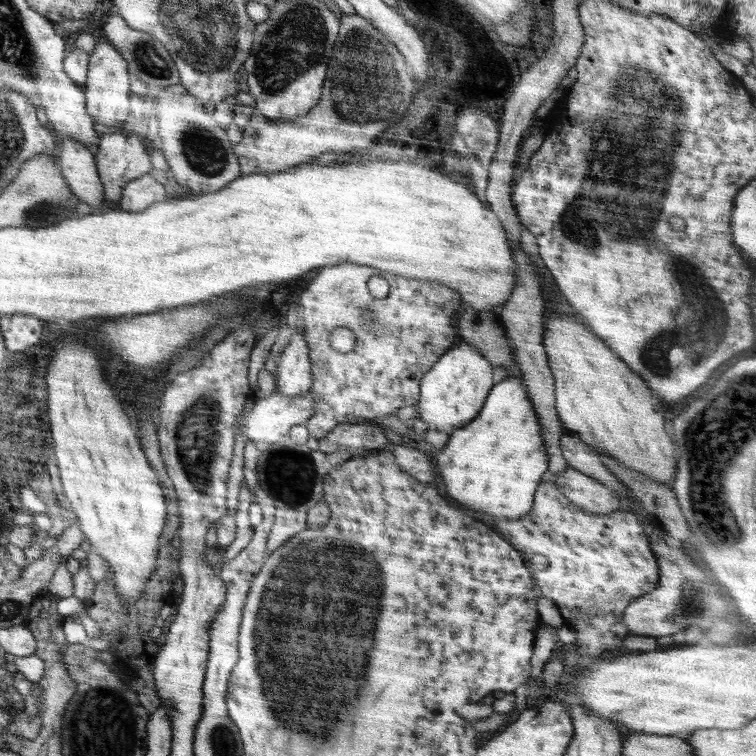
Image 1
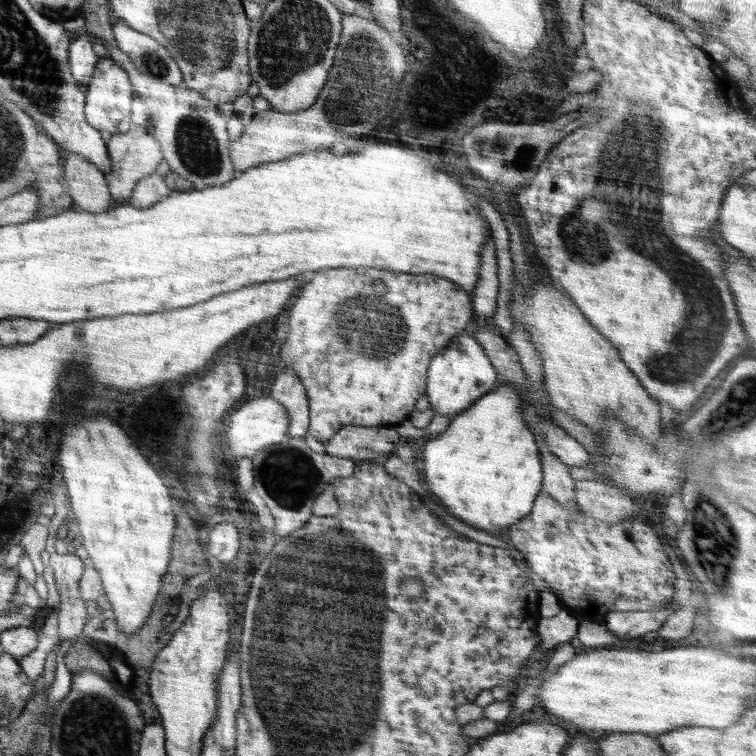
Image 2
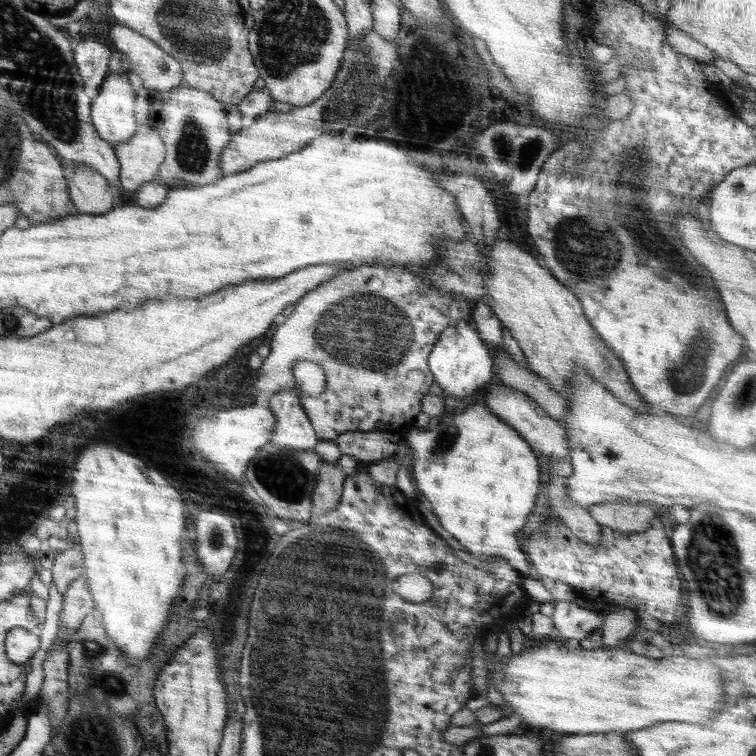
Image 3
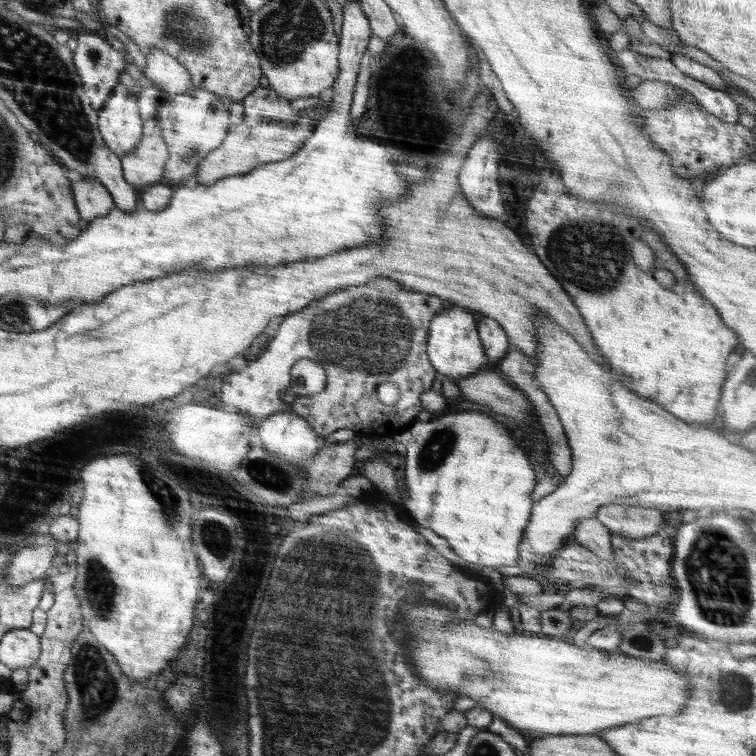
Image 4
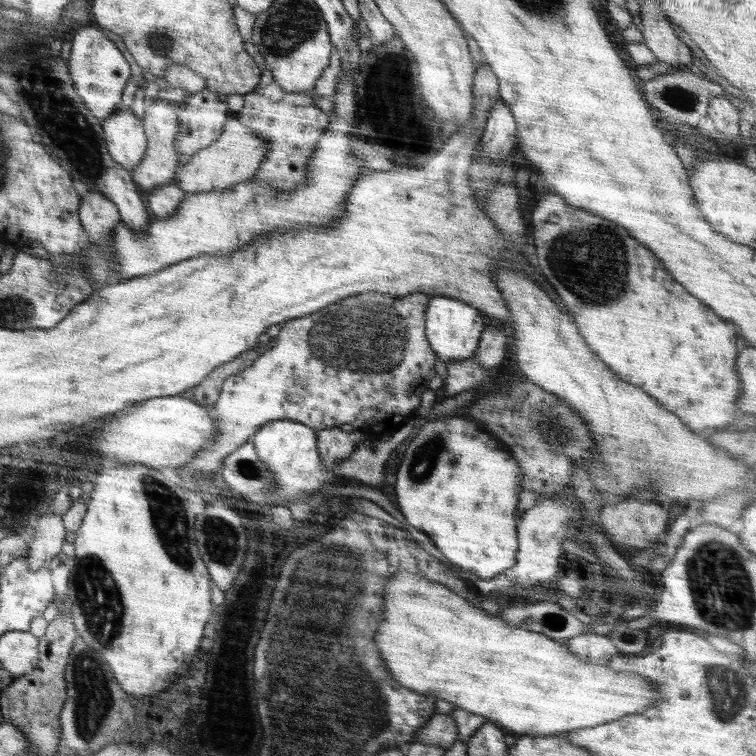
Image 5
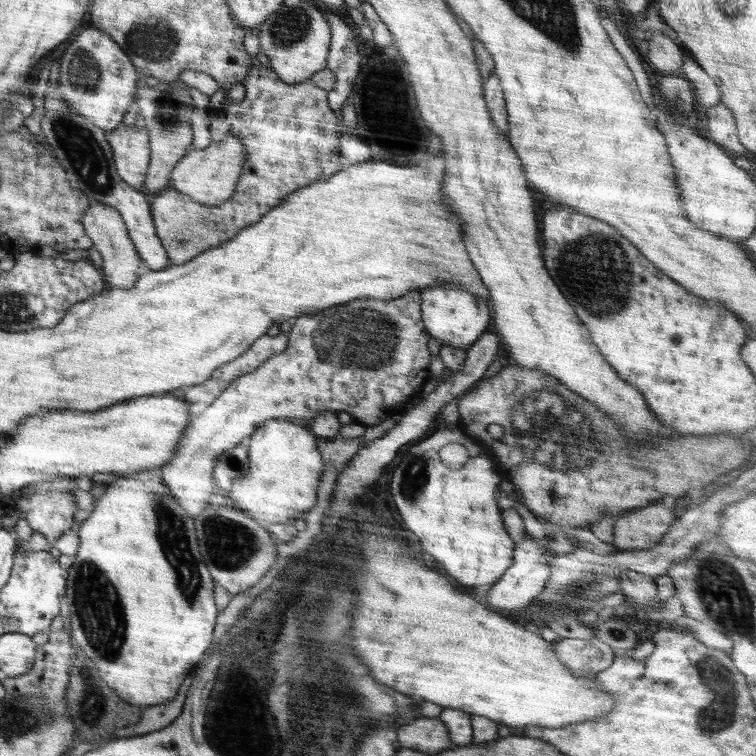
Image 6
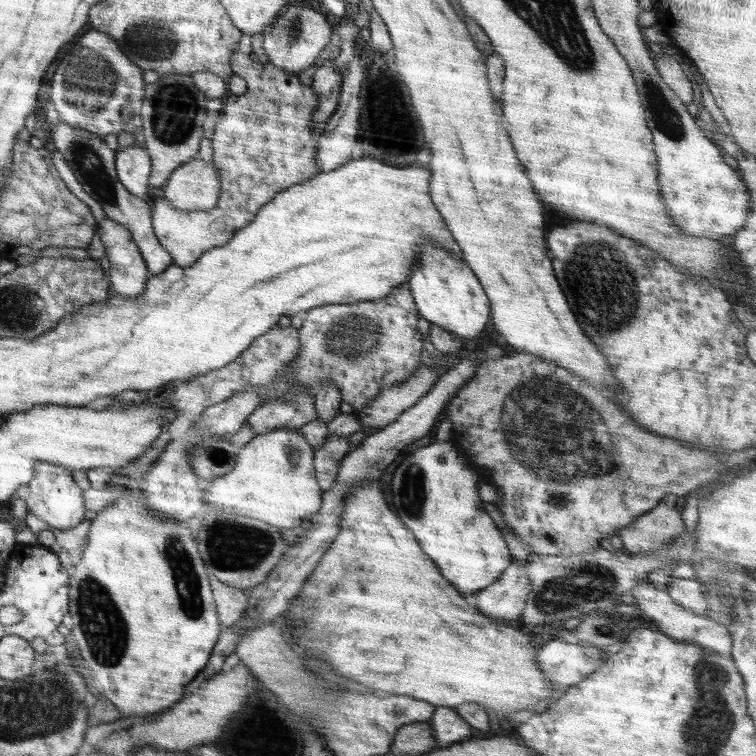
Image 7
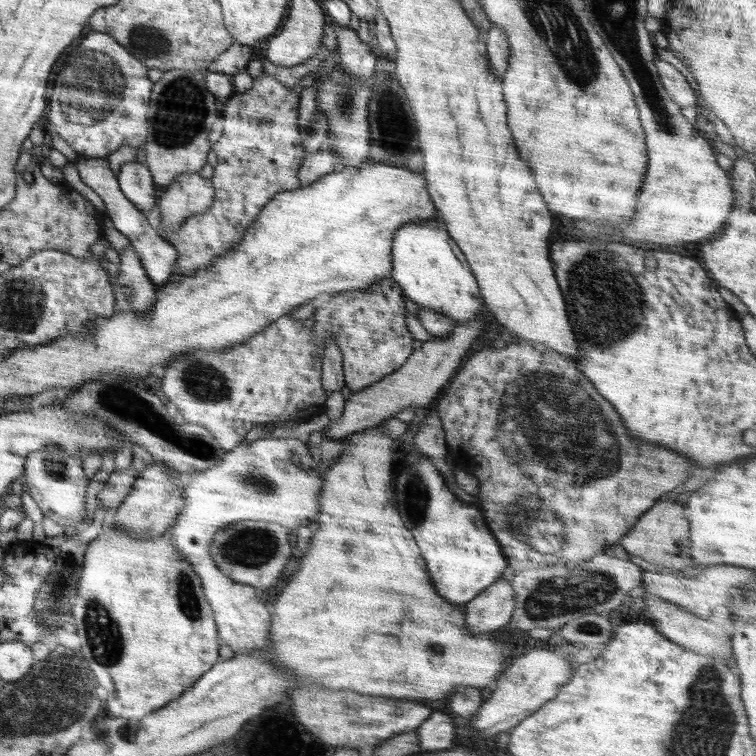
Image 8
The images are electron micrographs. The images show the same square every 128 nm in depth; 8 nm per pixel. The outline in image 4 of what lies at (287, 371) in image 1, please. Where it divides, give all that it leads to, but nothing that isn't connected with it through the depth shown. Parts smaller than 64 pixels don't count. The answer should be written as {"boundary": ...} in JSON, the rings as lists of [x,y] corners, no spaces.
{"boundary":[[[288,408],[278,412],[273,412],[264,420],[261,420],[258,434],[262,441],[262,446],[269,450],[269,453],[290,464],[295,464],[297,467],[304,469],[309,466],[310,460],[315,456],[320,449],[321,438],[312,430],[310,424],[305,418],[302,418],[296,413],[290,412]]]}

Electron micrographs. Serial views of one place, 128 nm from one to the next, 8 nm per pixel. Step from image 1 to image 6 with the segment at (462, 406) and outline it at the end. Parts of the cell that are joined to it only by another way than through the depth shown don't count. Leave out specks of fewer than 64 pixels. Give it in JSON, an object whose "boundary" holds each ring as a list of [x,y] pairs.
{"boundary":[[[434,285],[419,290],[421,300],[421,317],[427,334],[438,344],[468,349],[484,333],[490,324],[492,308],[490,301],[474,296],[460,285]]]}

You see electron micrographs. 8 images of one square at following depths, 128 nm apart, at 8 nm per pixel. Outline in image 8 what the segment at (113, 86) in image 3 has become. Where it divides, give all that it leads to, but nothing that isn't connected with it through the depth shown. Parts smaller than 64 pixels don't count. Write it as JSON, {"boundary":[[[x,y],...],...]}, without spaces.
{"boundary":[[[134,161],[122,164],[117,175],[120,190],[138,209],[145,212],[157,206],[155,182],[145,162]]]}

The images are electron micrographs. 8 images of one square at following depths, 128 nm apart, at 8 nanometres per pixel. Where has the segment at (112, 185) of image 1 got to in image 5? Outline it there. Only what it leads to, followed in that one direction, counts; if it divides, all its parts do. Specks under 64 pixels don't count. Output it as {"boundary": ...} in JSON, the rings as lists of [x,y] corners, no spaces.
{"boundary":[[[157,96],[154,103],[145,109],[142,121],[148,148],[143,159],[131,170],[131,179],[140,189],[155,190],[160,186],[171,184],[178,173],[179,154],[176,152],[176,136],[180,132],[179,120],[175,113],[176,102]]]}

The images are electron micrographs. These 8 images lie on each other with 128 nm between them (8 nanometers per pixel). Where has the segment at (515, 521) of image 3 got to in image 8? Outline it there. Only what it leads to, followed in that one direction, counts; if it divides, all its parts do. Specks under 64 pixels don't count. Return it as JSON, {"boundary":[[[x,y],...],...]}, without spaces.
{"boundary":[[[428,458],[410,463],[408,473],[404,468],[396,478],[395,504],[404,526],[410,530],[413,538],[416,538],[416,545],[422,552],[422,558],[426,562],[437,593],[454,606],[464,606],[502,576],[502,572],[508,566],[507,558],[498,546],[496,538],[492,536],[492,531],[486,526],[479,507],[459,500],[449,490],[438,470],[439,468]]]}

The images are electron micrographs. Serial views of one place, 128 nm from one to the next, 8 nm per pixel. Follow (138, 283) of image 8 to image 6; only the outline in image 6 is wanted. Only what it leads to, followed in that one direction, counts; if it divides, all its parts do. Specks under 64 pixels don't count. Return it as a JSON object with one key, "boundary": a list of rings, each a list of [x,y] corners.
{"boundary":[[[90,203],[90,206],[84,211],[81,218],[84,225],[86,236],[93,242],[94,248],[102,256],[102,273],[109,288],[120,287],[128,288],[134,286],[142,274],[140,264],[142,259],[136,250],[135,244],[130,240],[126,223],[121,214],[112,207],[102,203]]]}

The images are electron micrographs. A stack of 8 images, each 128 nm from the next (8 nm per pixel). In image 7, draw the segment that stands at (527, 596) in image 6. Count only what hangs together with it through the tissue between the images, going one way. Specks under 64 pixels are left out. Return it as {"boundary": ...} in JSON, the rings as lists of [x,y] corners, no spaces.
{"boundary":[[[512,560],[496,582],[474,595],[474,608],[491,622],[517,623],[532,590],[532,580],[526,569],[520,562]]]}

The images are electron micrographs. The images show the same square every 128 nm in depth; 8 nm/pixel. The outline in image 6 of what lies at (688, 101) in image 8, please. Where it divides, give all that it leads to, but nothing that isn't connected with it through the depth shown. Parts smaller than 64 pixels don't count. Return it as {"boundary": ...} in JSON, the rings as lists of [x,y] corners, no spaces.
{"boundary":[[[647,33],[648,41],[647,61],[662,75],[683,76],[682,48],[662,33]]]}

